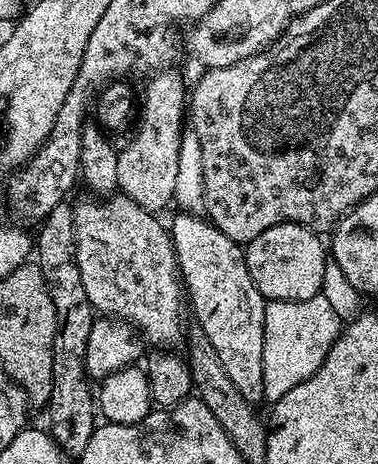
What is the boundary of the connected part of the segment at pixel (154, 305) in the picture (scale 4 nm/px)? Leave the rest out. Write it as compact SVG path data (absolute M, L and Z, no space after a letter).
M124 195L94 200L98 201L82 201L74 205L76 261L80 263L80 277L84 279L84 291L88 291L92 307L99 314L129 321L149 344L151 341L154 345L162 345L158 347L174 347L172 345L177 341L179 344L183 340L182 312L187 312L188 305L184 300L184 282L178 272L169 228L161 225L155 214Z

